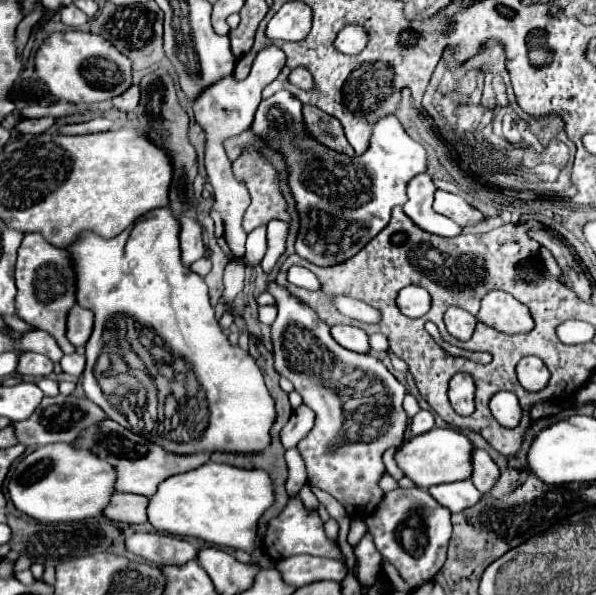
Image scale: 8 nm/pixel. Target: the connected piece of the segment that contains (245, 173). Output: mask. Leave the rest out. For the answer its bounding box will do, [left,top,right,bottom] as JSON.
[232,145,290,233]

